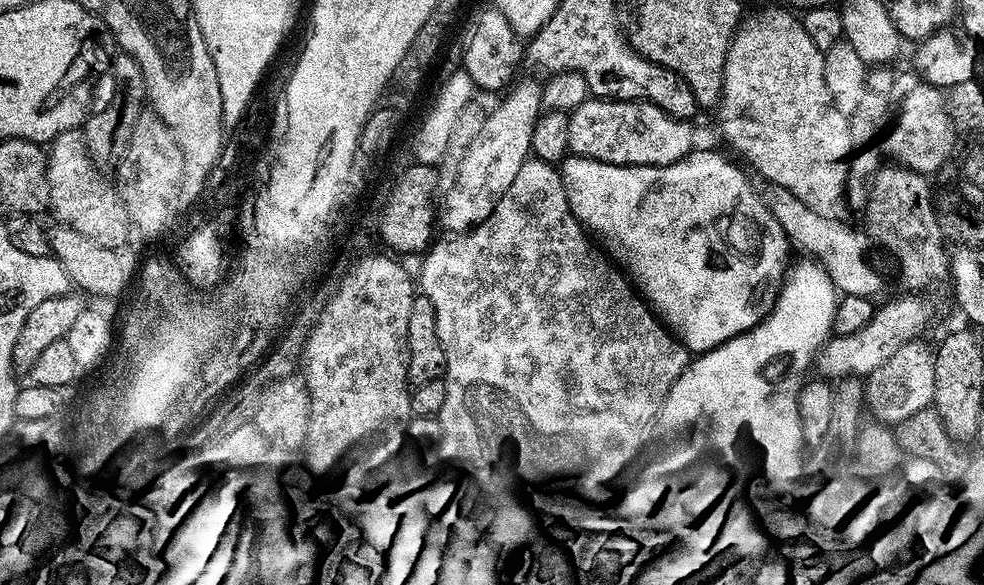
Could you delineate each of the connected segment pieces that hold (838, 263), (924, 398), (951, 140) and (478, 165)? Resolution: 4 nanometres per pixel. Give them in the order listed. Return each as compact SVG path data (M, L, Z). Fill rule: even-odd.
M780 188L778 194L776 202L780 208L775 209L774 214L779 224L795 245L800 244L813 259L819 261L837 291L848 296L876 297L882 290L882 280L866 261L866 248L874 244L872 237L861 229L855 231L850 228L845 219L835 220L830 216L819 215L785 188Z
M917 338L906 342L866 377L864 398L867 411L872 411L876 415L873 417L885 426L898 426L910 414L923 412L932 404L936 353L931 343L923 344L922 341Z
M909 70L896 76L892 95L898 101L898 107L886 133L887 155L889 152L897 165L921 174L933 174L951 158L958 135L956 123L948 112L945 93Z
M530 78L517 84L494 110L487 113L483 128L462 161L455 189L445 193L445 200L443 197L438 220L449 233L467 231L488 218L531 153L534 126L543 111L543 85L540 80Z

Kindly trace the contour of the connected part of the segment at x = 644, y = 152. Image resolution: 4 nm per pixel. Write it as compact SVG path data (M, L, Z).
M588 97L569 113L571 155L614 166L666 166L697 147L695 123L676 119L660 107L640 100Z

